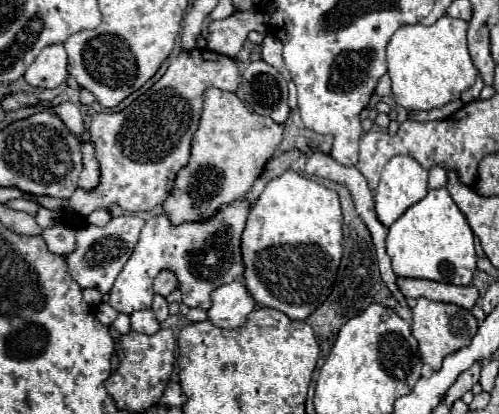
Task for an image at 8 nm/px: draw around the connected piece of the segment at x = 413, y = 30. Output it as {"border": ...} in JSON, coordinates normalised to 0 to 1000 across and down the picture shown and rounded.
{"border":[[[886,39],[870,63],[806,63],[778,101],[778,179],[786,188],[786,232],[798,256],[830,271],[886,261],[938,217],[958,169],[934,116],[938,53]]]}

